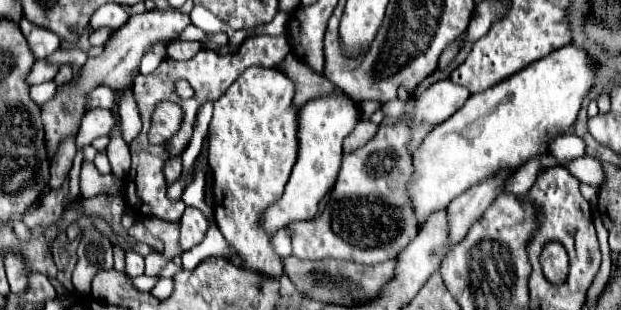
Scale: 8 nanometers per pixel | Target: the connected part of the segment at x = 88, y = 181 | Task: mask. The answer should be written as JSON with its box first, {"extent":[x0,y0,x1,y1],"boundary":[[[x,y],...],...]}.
{"extent":[81,161,123,197],"boundary":[[[83,161],[83,175],[81,175],[81,197],[95,197],[95,195],[122,196],[123,181],[119,177],[101,175],[91,161]]]}

